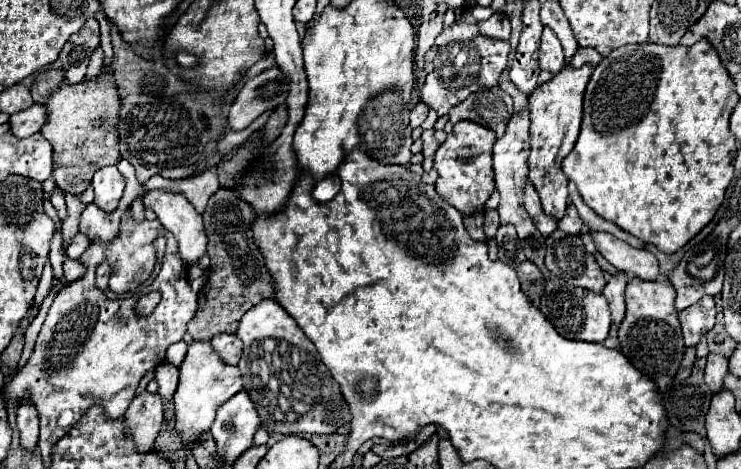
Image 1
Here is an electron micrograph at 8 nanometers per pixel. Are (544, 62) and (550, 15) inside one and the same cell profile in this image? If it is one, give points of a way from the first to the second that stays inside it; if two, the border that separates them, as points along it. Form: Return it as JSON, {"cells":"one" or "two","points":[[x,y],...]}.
{"cells":"two","points":[[544,27],[549,27],[559,38],[565,54],[564,66]]}

